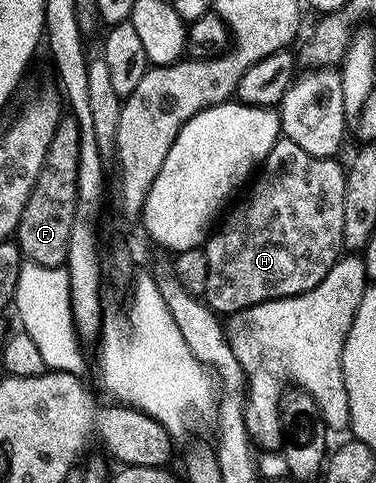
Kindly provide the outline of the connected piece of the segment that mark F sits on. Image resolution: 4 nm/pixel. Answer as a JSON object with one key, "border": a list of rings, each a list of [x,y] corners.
{"border":[[[62,118],[58,122],[60,134],[54,134],[56,138],[66,138],[66,144],[50,144],[46,147],[44,166],[32,186],[32,194],[24,206],[24,214],[20,214],[16,243],[23,257],[29,263],[48,266],[49,268],[60,268],[66,263],[68,254],[68,238],[72,234],[72,214],[78,205],[78,187],[76,186],[76,174],[78,173],[78,147],[84,139],[83,133],[79,132],[73,118]]]}

